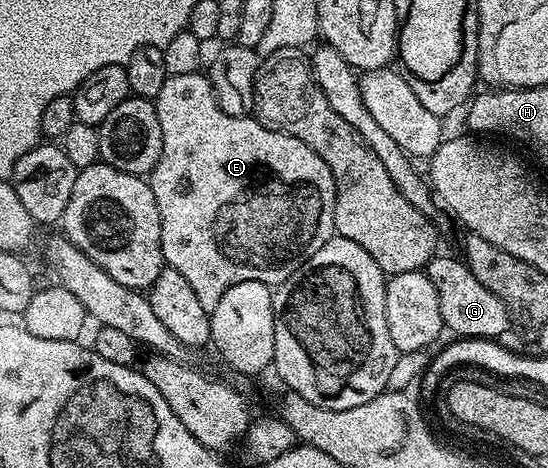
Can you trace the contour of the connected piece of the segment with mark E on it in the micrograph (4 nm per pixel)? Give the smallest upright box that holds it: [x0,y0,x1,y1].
[148,71,335,312]

